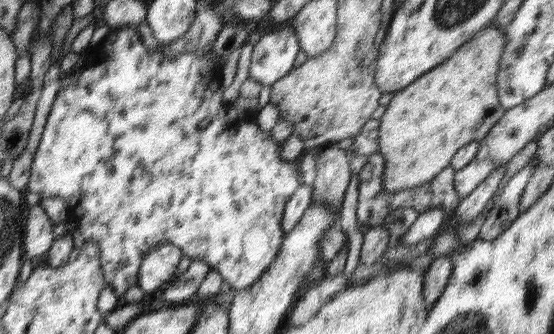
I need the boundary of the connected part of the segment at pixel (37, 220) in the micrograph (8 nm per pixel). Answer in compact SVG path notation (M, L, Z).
M37 203L26 209L26 232L22 250L24 258L35 260L37 256L45 254L56 239L53 234L54 225L47 217L45 210Z

